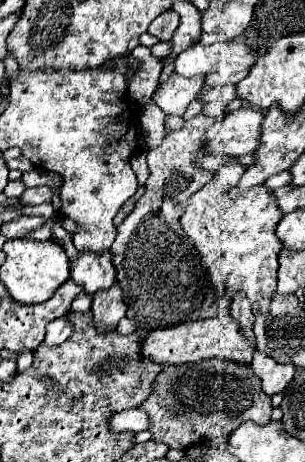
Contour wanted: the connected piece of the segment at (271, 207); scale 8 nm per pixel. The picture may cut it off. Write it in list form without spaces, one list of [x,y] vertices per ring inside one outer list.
[[[235,160],[221,164],[215,176],[189,198],[187,210],[181,216],[181,226],[187,238],[193,242],[209,280],[219,284],[221,292],[229,300],[243,290],[243,294],[255,306],[255,312],[267,314],[271,296],[277,290],[277,258],[283,246],[275,236],[275,228],[283,214],[277,208],[277,200],[265,186],[255,186],[237,200],[227,196],[229,188],[241,178],[243,170],[245,166]]]

